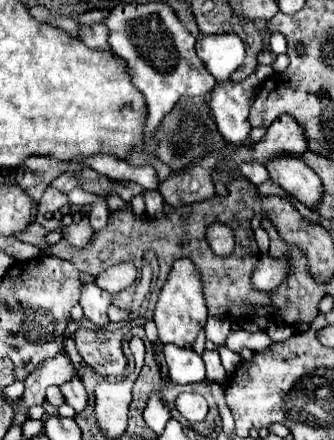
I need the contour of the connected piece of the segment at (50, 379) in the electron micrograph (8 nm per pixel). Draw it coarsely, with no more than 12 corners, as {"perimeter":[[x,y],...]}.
{"perimeter":[[66,354],[44,360],[24,380],[20,406],[44,404],[48,386],[76,376]]}

